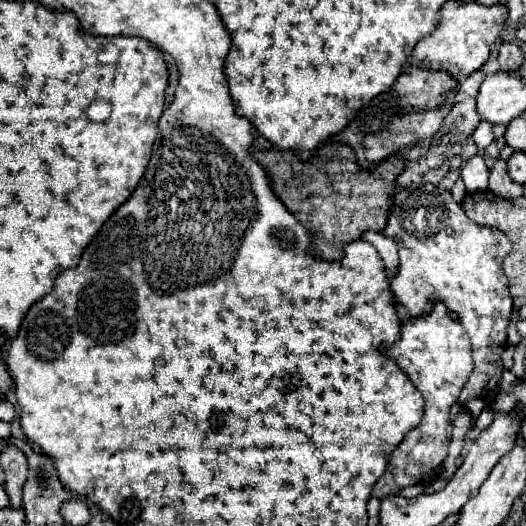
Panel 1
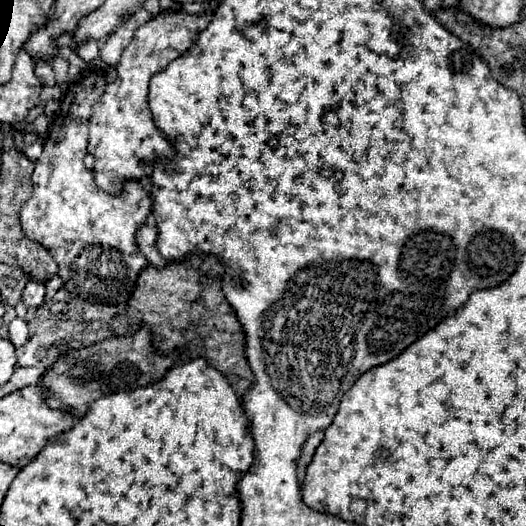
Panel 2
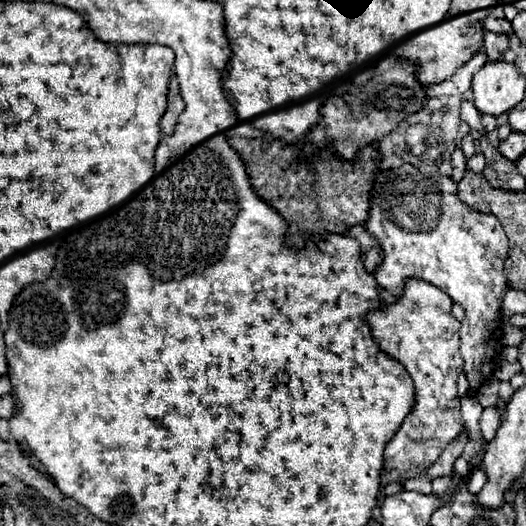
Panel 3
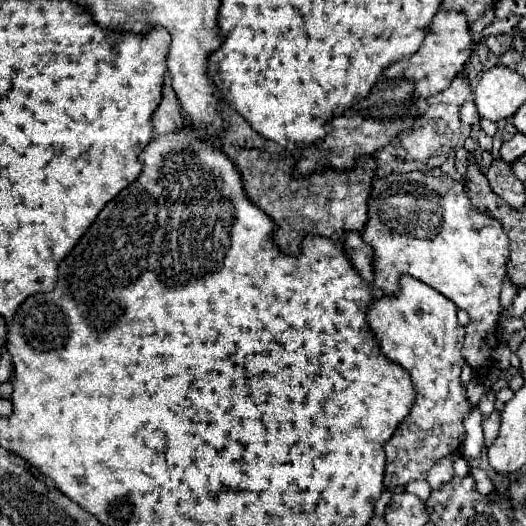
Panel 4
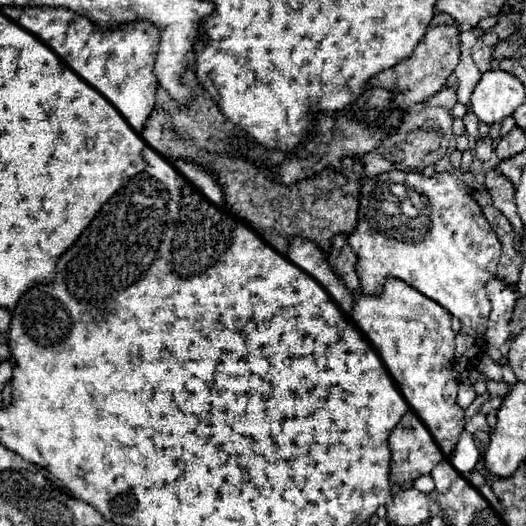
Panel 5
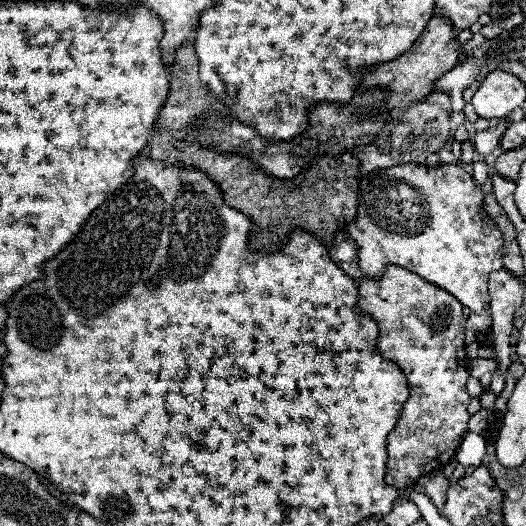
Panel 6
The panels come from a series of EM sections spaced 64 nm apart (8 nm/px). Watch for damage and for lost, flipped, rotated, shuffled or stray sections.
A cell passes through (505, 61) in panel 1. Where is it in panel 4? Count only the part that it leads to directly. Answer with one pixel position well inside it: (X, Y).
(499, 44)

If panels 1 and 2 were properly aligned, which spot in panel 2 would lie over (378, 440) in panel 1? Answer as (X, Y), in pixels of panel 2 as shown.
(199, 62)

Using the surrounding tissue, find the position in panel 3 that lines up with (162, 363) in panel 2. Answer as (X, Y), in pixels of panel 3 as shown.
(327, 126)

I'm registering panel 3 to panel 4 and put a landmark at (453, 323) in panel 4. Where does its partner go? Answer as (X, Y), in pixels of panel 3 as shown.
(450, 318)

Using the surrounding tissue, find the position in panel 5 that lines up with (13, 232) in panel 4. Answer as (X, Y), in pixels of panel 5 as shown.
(16, 229)

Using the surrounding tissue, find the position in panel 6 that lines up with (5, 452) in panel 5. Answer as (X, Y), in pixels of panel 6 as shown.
(0, 456)

